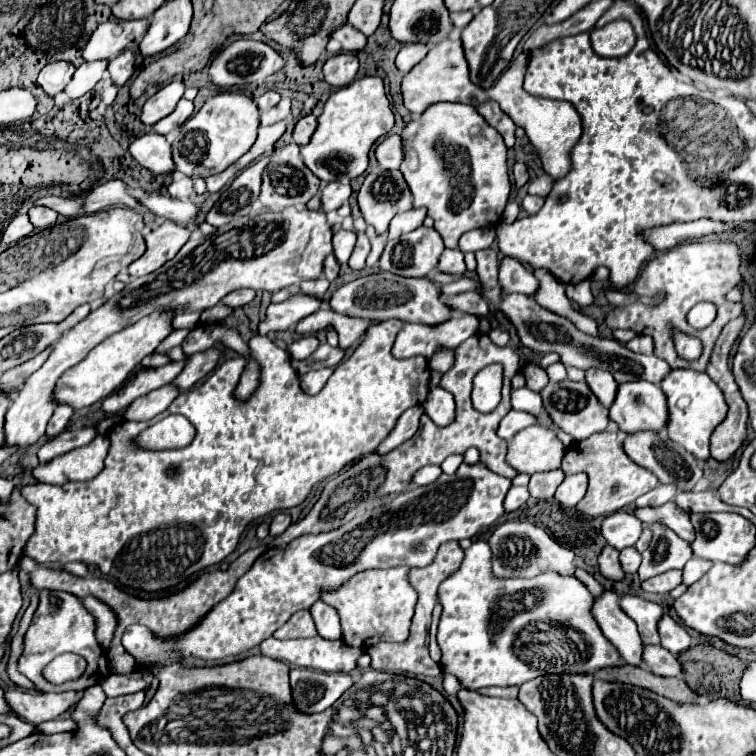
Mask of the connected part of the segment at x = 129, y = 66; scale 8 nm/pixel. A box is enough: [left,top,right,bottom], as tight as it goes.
[109,47,135,87]

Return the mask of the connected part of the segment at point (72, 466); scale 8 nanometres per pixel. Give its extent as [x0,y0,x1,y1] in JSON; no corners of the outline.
[31,435,109,485]

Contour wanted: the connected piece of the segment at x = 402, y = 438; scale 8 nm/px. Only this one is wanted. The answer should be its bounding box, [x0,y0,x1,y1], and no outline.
[377,405,423,453]

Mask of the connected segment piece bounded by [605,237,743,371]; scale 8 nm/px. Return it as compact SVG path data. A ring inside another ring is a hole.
M699 239L699 241L687 241L681 243L665 253L657 253L653 259L649 259L637 281L633 283L633 293L637 297L643 295L655 295L657 291L665 291L667 297L665 301L655 307L649 309L645 307L641 301L635 301L627 307L615 307L611 311L607 311L605 315L605 323L611 329L631 329L639 335L649 335L653 339L653 355L665 359L673 369L693 369L693 371L705 371L715 339L719 337L721 329L735 317L741 315L743 305L741 303L731 303L727 301L727 293L741 281L741 273L739 273L739 265L741 265L741 251L733 241L723 241L723 239ZM699 301L713 301L717 305L717 319L707 327L707 329L693 329L687 323L687 313L693 305L697 305ZM669 323L677 323L677 329L681 329L687 335L695 335L703 341L703 355L697 361L683 361L677 357L675 349L673 349L673 341L669 337L667 325Z

